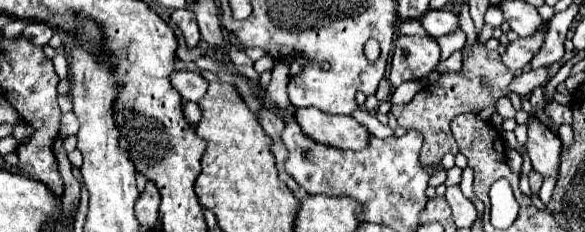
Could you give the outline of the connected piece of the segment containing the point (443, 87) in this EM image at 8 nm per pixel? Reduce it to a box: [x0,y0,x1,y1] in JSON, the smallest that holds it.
[392,42,514,166]

